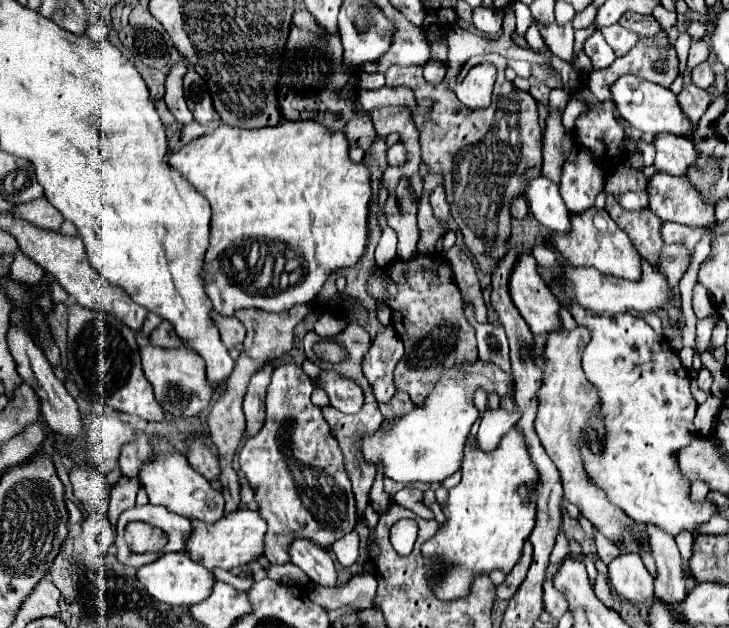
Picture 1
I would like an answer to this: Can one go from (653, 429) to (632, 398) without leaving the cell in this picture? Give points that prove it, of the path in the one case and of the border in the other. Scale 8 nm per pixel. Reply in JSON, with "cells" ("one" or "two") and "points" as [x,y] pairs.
{"cells":"one","points":[[639,415]]}

